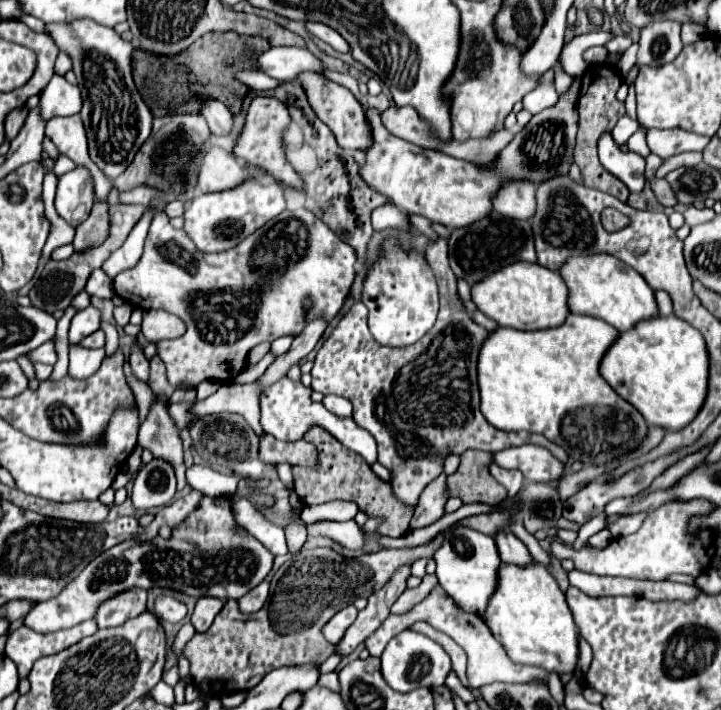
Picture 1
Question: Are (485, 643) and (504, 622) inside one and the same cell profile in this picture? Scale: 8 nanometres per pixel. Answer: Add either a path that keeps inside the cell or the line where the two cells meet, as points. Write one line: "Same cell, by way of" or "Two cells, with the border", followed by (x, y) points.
Two cells, with the border (484, 617), (493, 636), (503, 646), (507, 656), (513, 662), (536, 666), (540, 669), (545, 669), (546, 673), (548, 673)

